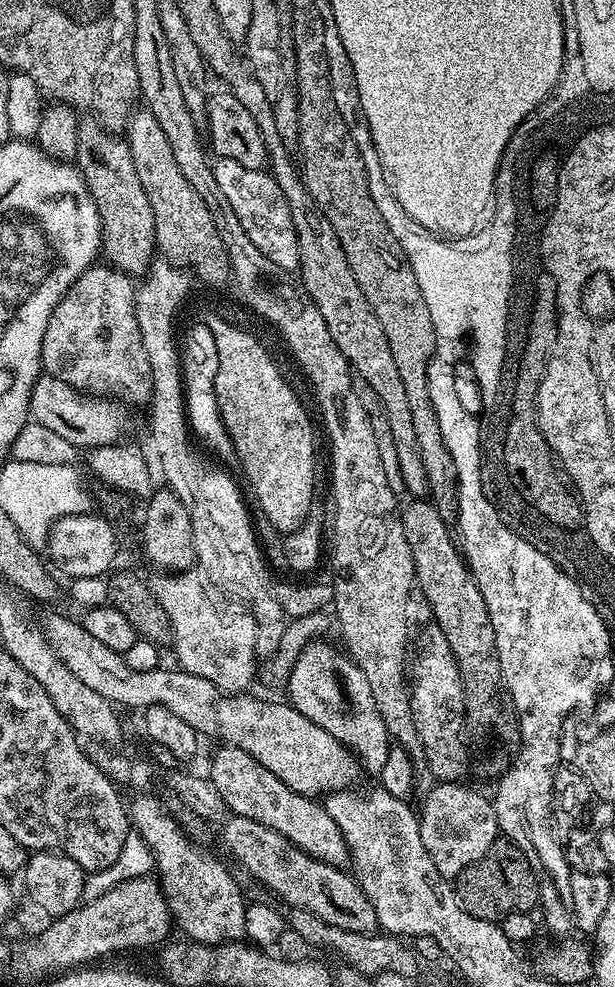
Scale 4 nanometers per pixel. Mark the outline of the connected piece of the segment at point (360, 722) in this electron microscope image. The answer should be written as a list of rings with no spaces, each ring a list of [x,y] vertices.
[[[327,639],[310,641],[301,650],[291,672],[286,676],[288,696],[292,707],[306,714],[310,722],[322,726],[326,734],[334,734],[360,761],[365,773],[379,774],[386,766],[390,737],[378,706],[374,706],[374,694],[366,683],[366,674],[339,647],[327,644]]]

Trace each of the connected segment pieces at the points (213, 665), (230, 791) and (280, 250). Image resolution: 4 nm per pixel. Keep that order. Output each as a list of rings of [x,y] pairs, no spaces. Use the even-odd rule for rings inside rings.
[[[195,571],[175,574],[156,574],[150,580],[152,592],[156,595],[166,615],[170,618],[174,653],[180,659],[179,667],[198,678],[206,678],[223,692],[244,694],[252,684],[258,657],[256,654],[256,627],[252,617],[240,614],[233,624],[227,624],[204,593],[206,584]]]
[[[231,746],[217,748],[220,749],[213,754],[212,761],[209,762],[208,770],[206,770],[206,776],[212,780],[213,786],[217,788],[222,802],[227,805],[227,811],[231,815],[250,818],[254,822],[262,822],[262,826],[270,826],[270,830],[278,830],[278,834],[282,834],[282,838],[286,838],[306,854],[310,854],[330,866],[342,869],[349,867],[350,857],[346,838],[342,838],[342,830],[338,830],[338,822],[334,822],[334,818],[330,818],[330,814],[326,814],[323,803],[319,799],[303,796],[290,790],[290,786],[286,786],[286,782],[282,782],[273,772],[266,770],[266,766],[262,766],[262,762],[258,762],[250,754],[246,754],[246,750]]]
[[[230,158],[217,159],[212,169],[218,186],[222,186],[222,194],[226,194],[230,206],[234,206],[234,214],[238,214],[238,222],[242,222],[242,230],[250,236],[250,242],[279,268],[299,269],[298,238],[290,218],[290,206],[286,206],[286,198],[282,198],[282,190],[278,190],[274,178],[267,171],[250,170]]]

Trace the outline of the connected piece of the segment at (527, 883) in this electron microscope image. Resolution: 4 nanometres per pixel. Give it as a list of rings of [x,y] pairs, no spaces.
[[[507,838],[497,839],[494,846],[478,862],[474,862],[458,877],[458,895],[464,909],[483,920],[497,922],[515,912],[532,912],[540,900],[537,869],[528,853]]]

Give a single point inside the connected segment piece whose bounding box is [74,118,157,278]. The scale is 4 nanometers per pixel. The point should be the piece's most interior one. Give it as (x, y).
(127, 235)

